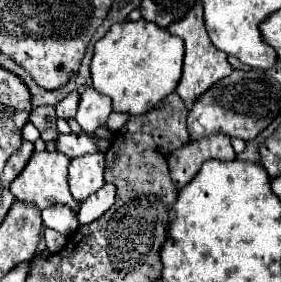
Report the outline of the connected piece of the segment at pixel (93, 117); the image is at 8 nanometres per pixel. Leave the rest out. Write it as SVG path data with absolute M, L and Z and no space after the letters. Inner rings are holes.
M91 87L81 93L79 109L77 109L77 123L85 133L95 133L99 127L107 125L107 117L111 113L111 101L105 95L95 93Z

